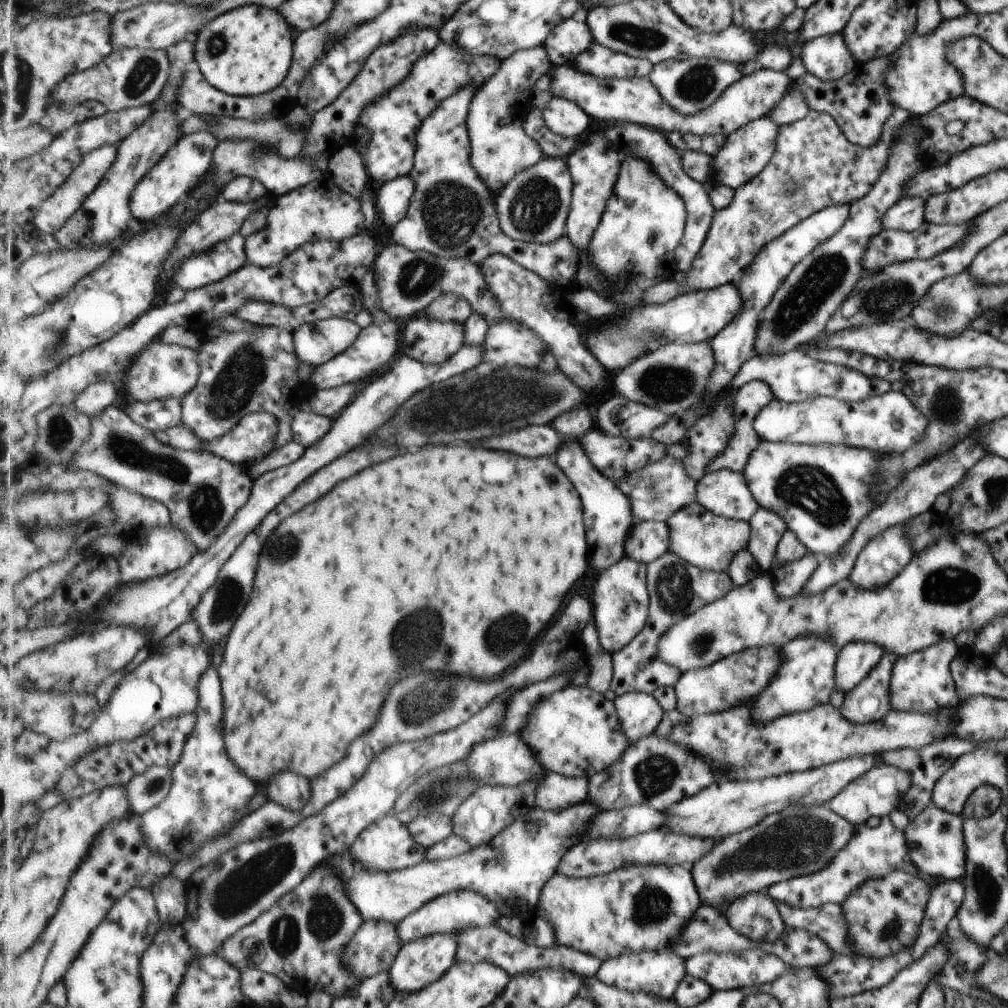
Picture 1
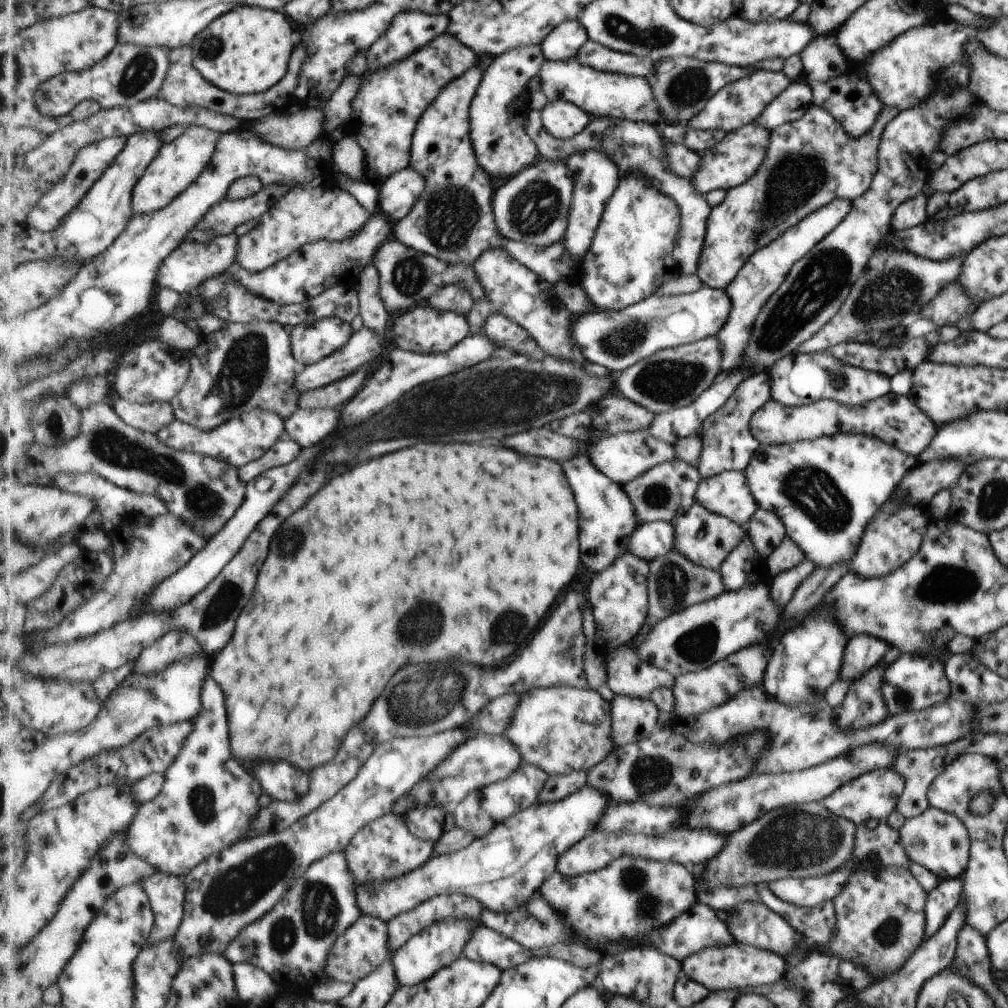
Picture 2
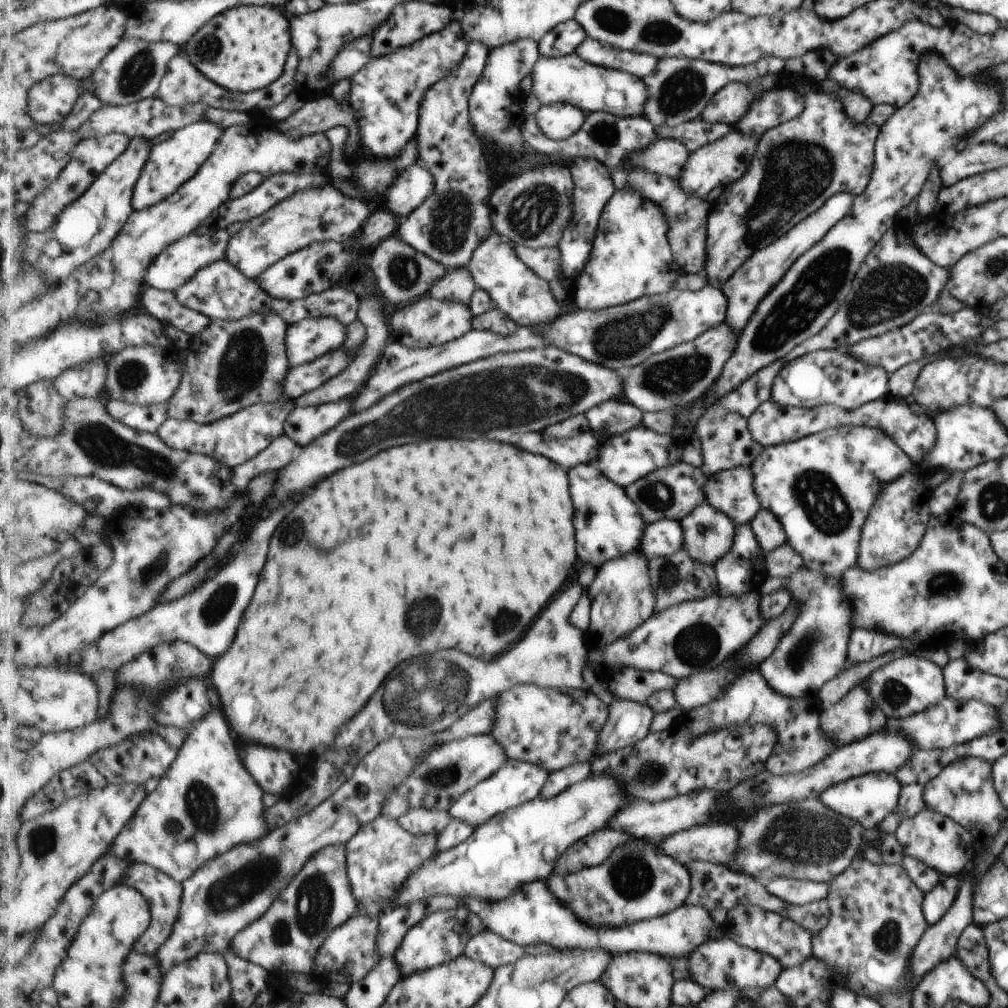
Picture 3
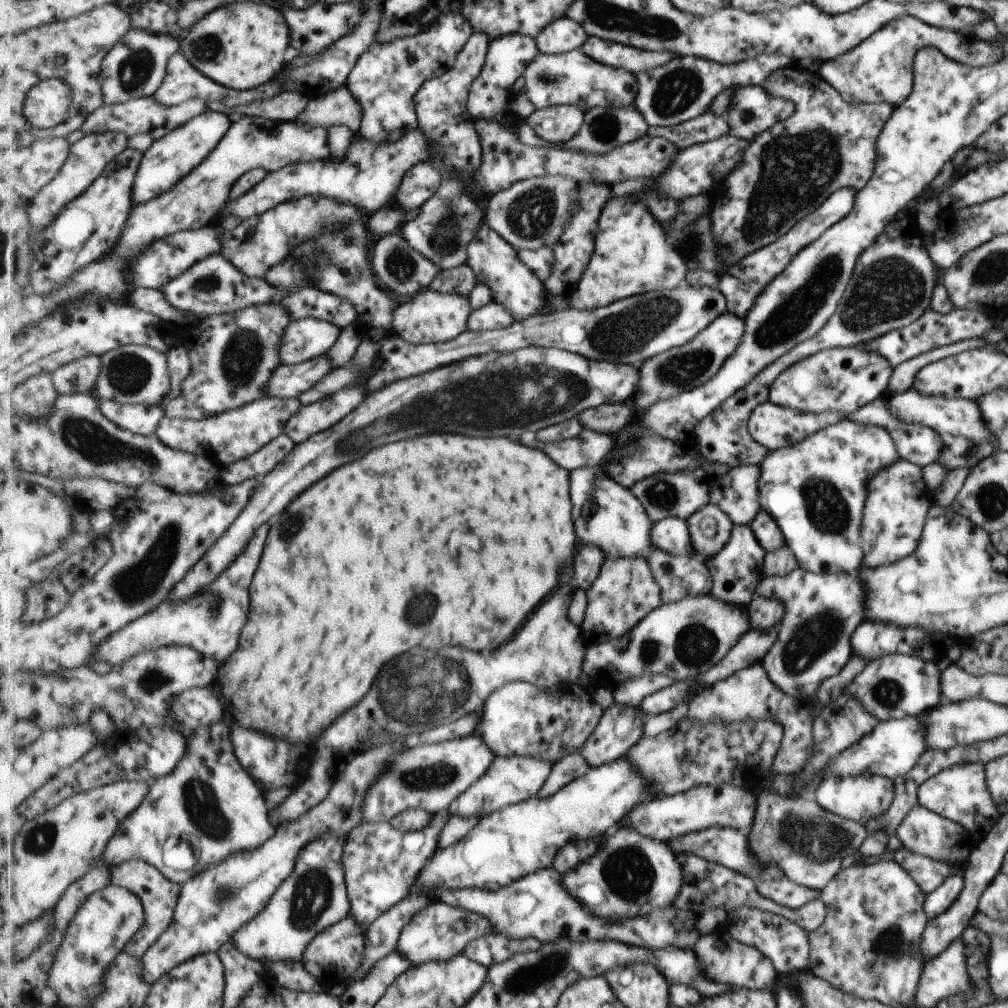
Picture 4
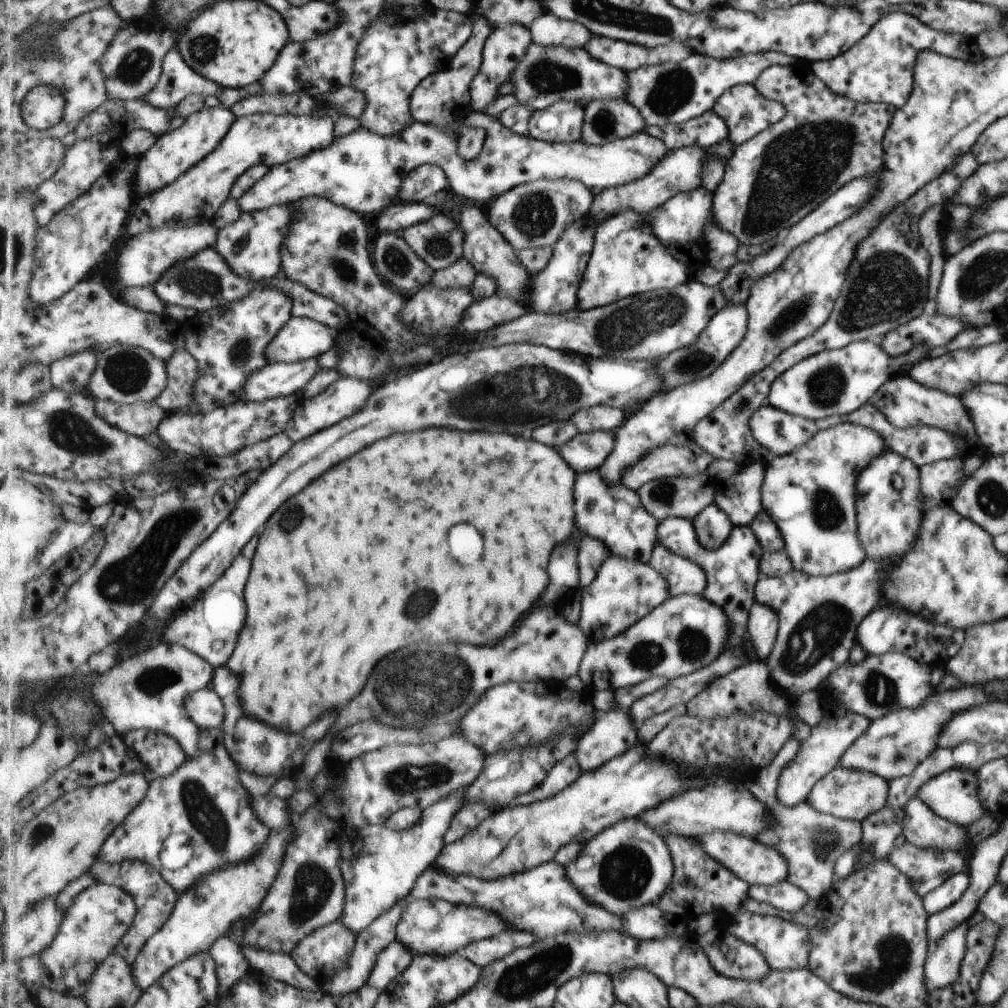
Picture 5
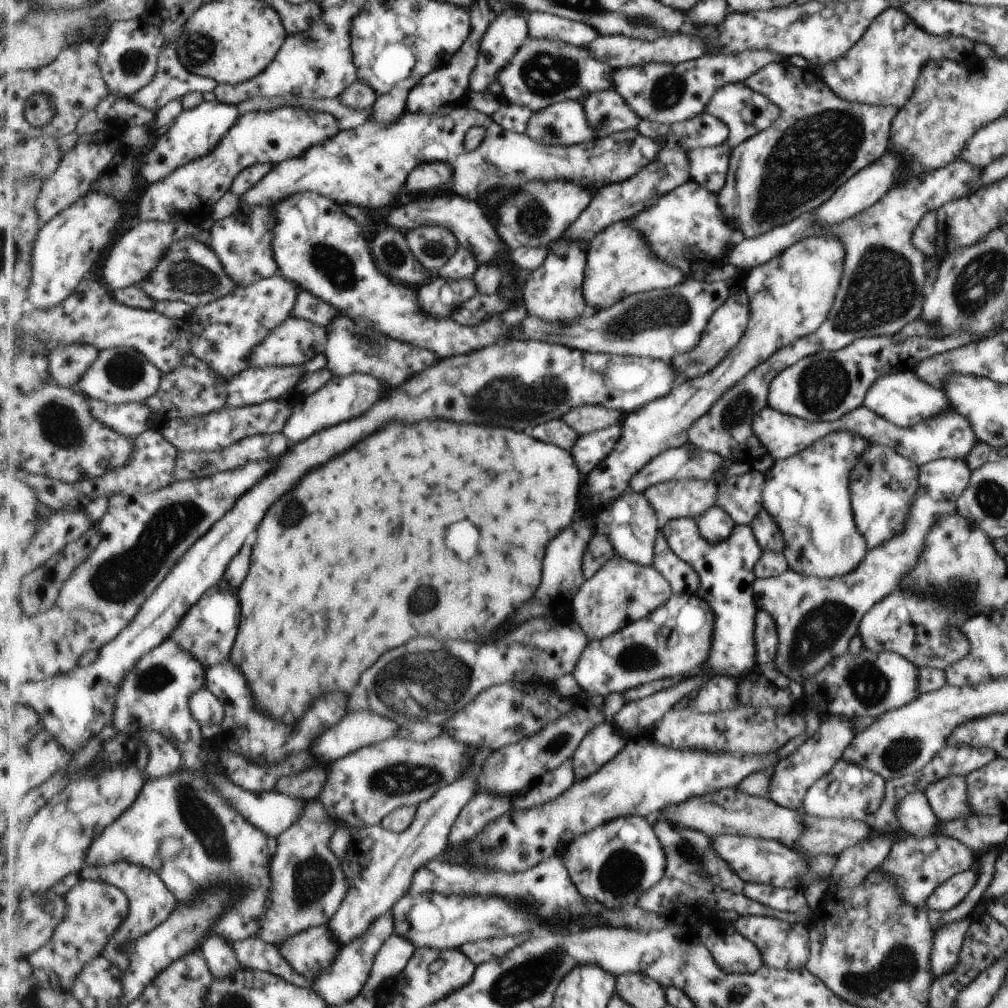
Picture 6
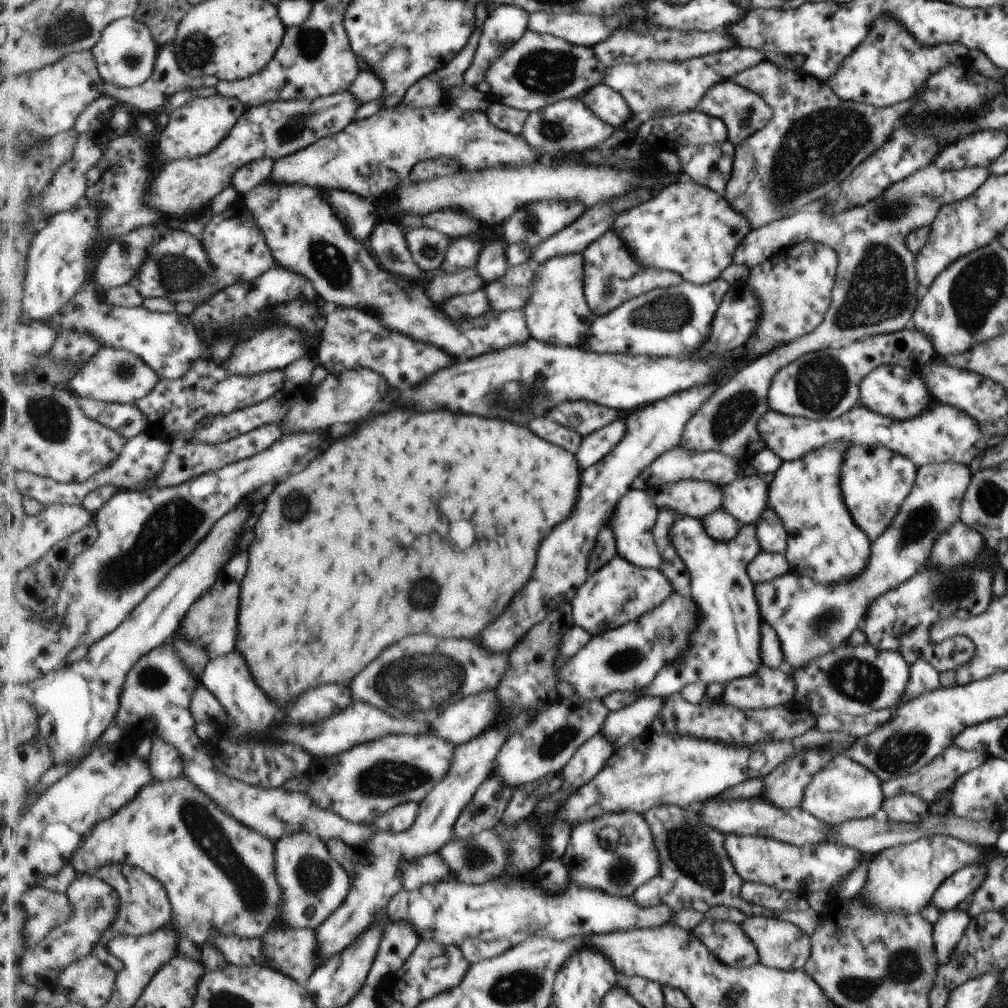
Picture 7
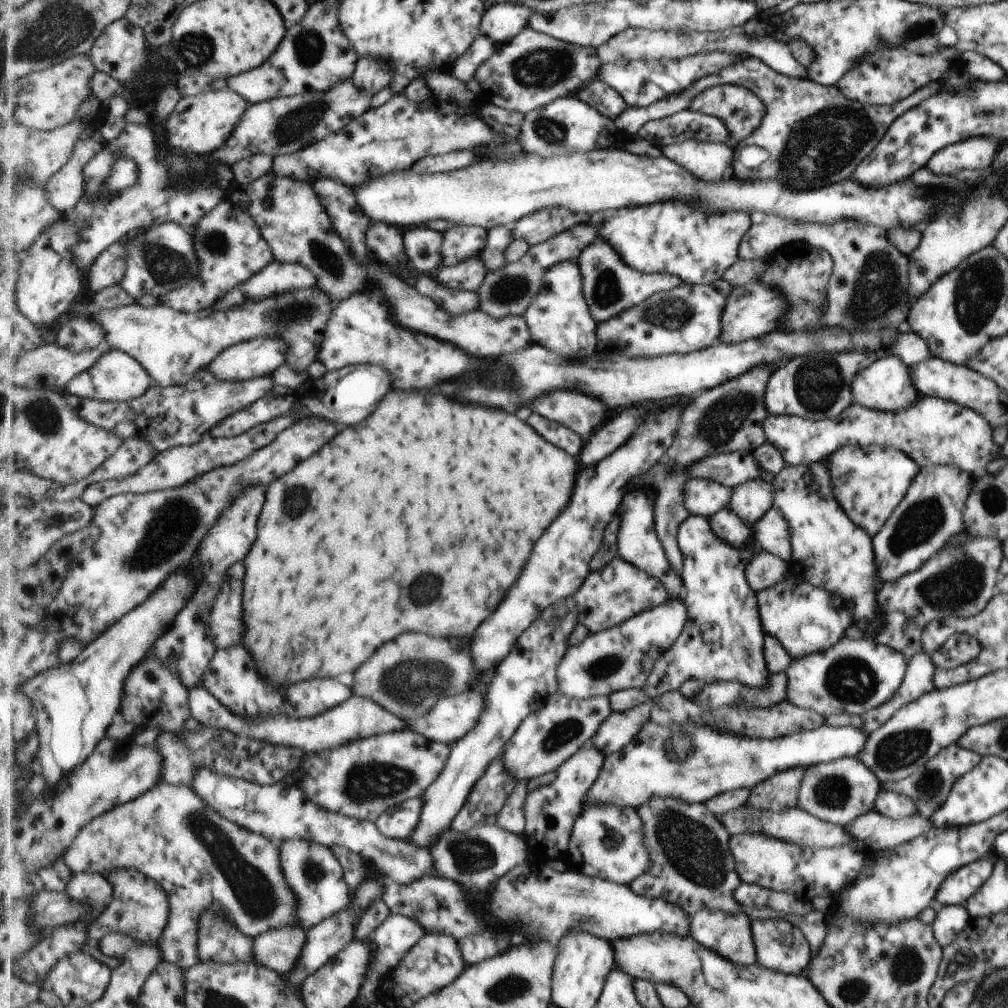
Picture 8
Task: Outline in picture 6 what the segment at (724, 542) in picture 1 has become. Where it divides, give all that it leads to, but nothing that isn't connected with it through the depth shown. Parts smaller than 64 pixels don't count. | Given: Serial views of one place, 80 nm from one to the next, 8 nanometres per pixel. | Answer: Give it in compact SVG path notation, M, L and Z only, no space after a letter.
M717 506L705 511L703 514L695 518L696 524L709 544L717 544L728 538L733 530L735 524L732 517L724 511L724 509Z

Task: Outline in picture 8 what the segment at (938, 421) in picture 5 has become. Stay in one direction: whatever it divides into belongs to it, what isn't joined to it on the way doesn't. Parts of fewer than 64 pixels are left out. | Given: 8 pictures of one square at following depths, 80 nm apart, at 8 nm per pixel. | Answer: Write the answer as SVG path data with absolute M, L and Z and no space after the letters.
M895 355L880 356L867 368L861 369L852 380L852 402L868 409L895 412L907 408L917 400L917 392L912 385L911 371Z

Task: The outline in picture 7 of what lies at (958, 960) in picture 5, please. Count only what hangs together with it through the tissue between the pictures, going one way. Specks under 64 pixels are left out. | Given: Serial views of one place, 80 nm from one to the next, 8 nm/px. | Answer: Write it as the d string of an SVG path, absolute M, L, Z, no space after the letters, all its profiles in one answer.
M951 909L943 912L932 925L935 939L936 963L945 964L950 956L953 956L954 949L968 928L971 918L967 912L959 909Z

